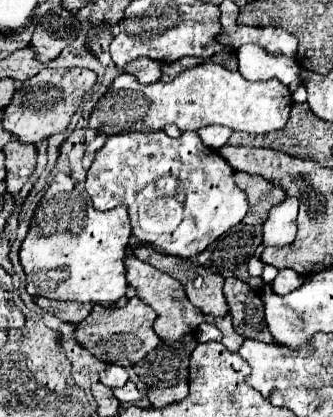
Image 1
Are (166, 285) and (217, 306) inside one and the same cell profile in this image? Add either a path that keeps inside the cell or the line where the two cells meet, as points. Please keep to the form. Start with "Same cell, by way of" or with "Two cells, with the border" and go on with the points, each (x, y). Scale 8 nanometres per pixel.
Two cells, with the border (149, 264), (182, 282), (187, 298), (193, 303), (193, 306), (202, 310), (205, 314), (223, 317), (229, 313)

